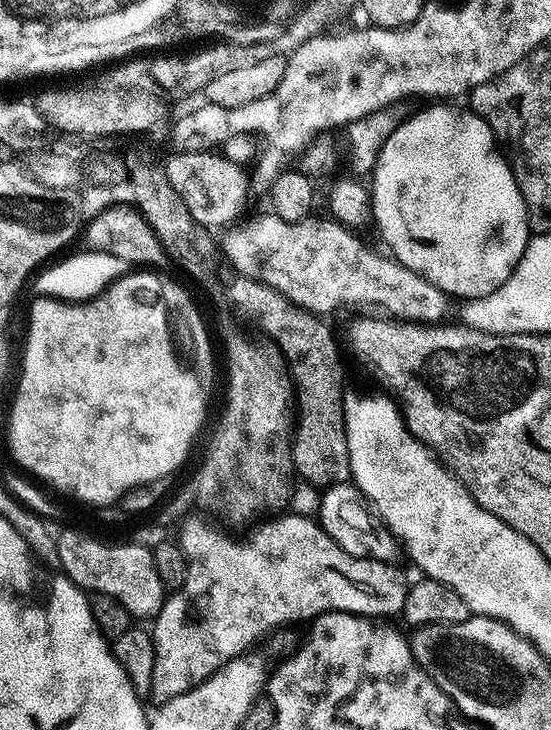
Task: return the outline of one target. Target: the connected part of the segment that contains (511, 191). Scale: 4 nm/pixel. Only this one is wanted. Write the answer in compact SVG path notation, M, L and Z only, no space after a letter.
M436 108L433 112L416 112L409 120L401 119L393 130L385 144L381 148L377 158L376 167L370 173L370 199L372 201L371 219L376 220L380 227L380 236L388 243L387 251L391 253L399 264L405 264L410 270L414 270L422 278L426 278L434 286L438 286L449 298L461 296L461 301L476 300L479 296L494 294L496 288L502 286L504 280L510 278L513 267L520 260L520 255L526 250L530 239L528 230L527 210L522 206L518 186L512 183L512 172L506 166L503 151L498 150L494 137L489 133L486 122L474 118L471 111L461 112L456 108L453 112L447 112L444 108Z

